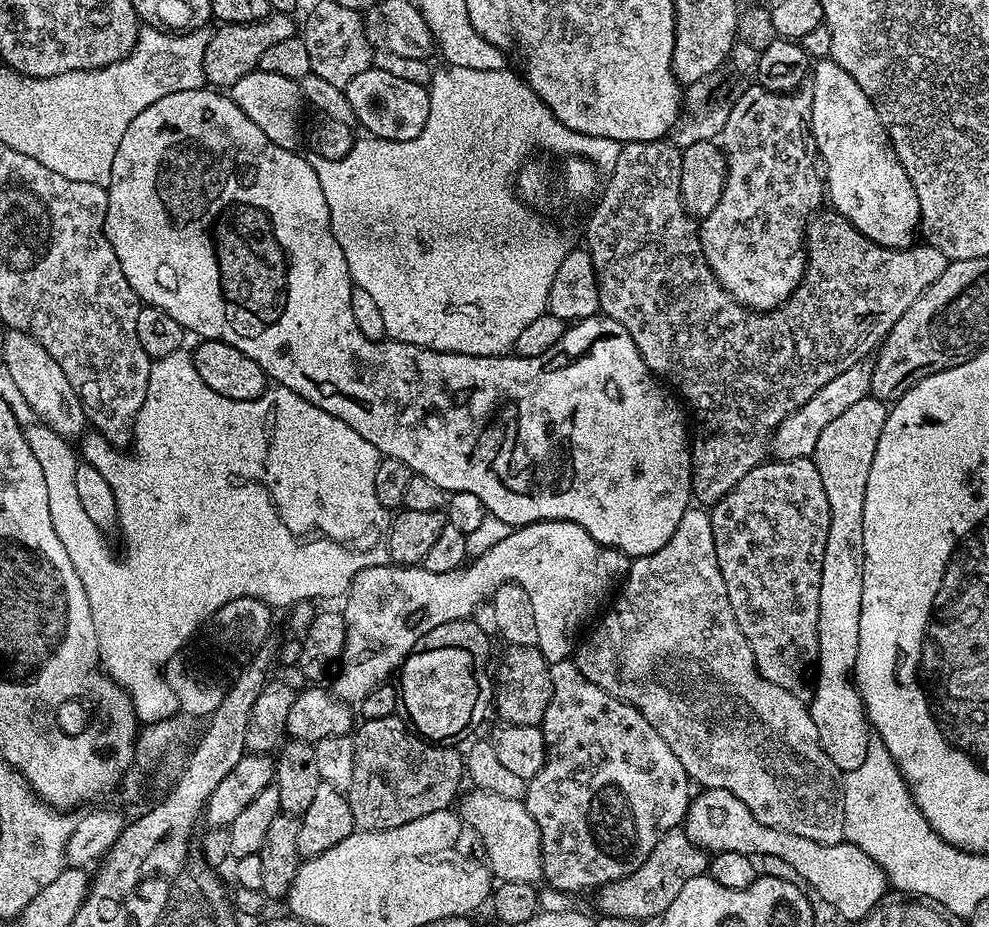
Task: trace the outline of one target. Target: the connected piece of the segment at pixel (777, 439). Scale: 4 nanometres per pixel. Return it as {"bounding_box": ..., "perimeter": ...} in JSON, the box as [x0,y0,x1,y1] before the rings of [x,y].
{"bounding_box":[769,363,871,460],"perimeter":[[[859,363],[850,366],[850,370],[842,370],[842,374],[838,374],[838,378],[826,382],[826,386],[822,386],[822,390],[818,390],[818,394],[814,394],[814,398],[810,398],[810,402],[798,406],[798,410],[794,410],[776,427],[769,443],[771,459],[793,460],[803,456],[811,457],[822,430],[825,430],[826,426],[834,421],[834,418],[838,418],[840,414],[845,413],[854,403],[867,397],[871,387],[871,367]]]}

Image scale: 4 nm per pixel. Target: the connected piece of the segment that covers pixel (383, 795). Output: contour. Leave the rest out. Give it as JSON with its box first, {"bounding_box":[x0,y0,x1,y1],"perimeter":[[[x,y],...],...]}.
{"bounding_box":[346,715,465,832],"perimeter":[[[395,715],[364,720],[361,728],[359,725],[352,736],[354,782],[350,782],[346,795],[353,825],[361,832],[394,830],[398,826],[406,826],[406,822],[414,822],[414,818],[426,818],[426,814],[434,814],[443,808],[451,809],[457,799],[456,791],[460,788],[460,779],[465,779],[465,757],[461,753],[459,756],[447,743],[429,742],[421,738],[400,719],[399,715]]]}

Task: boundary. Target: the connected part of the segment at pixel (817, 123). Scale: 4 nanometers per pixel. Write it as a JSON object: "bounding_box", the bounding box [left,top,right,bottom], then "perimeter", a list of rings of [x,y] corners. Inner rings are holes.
{"bounding_box":[810,60,920,248],"perimeter":[[[831,60],[815,61],[810,72],[812,90],[812,137],[816,143],[816,151],[822,161],[822,176],[826,181],[826,196],[831,207],[859,230],[863,236],[878,242],[887,248],[911,248],[914,244],[912,231],[917,231],[920,223],[920,207],[918,194],[898,158],[892,149],[888,132],[878,118],[878,110],[866,98],[866,90]]]}

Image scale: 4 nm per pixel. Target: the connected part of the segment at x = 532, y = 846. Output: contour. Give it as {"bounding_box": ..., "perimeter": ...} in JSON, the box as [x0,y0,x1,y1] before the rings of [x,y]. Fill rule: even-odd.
{"bounding_box":[458,791,543,884],"perimeter":[[[470,791],[464,801],[458,804],[458,815],[465,825],[472,827],[474,835],[480,839],[484,847],[483,859],[486,861],[493,877],[503,882],[526,882],[536,884],[543,877],[542,850],[540,835],[534,818],[530,818],[530,810],[526,810],[523,799],[504,798],[499,794]]]}

